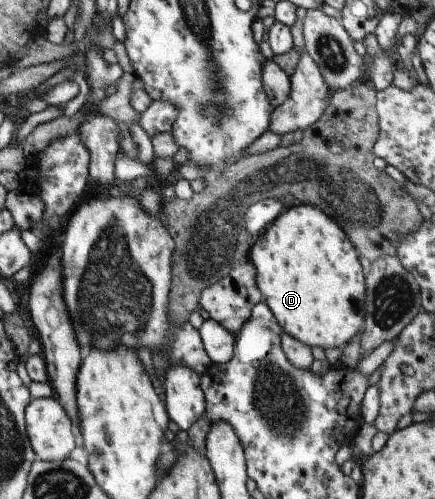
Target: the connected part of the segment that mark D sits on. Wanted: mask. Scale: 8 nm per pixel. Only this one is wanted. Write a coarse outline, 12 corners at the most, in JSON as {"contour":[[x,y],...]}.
{"contour":[[295,203],[255,237],[254,281],[282,334],[345,345],[364,275],[345,233]]}

